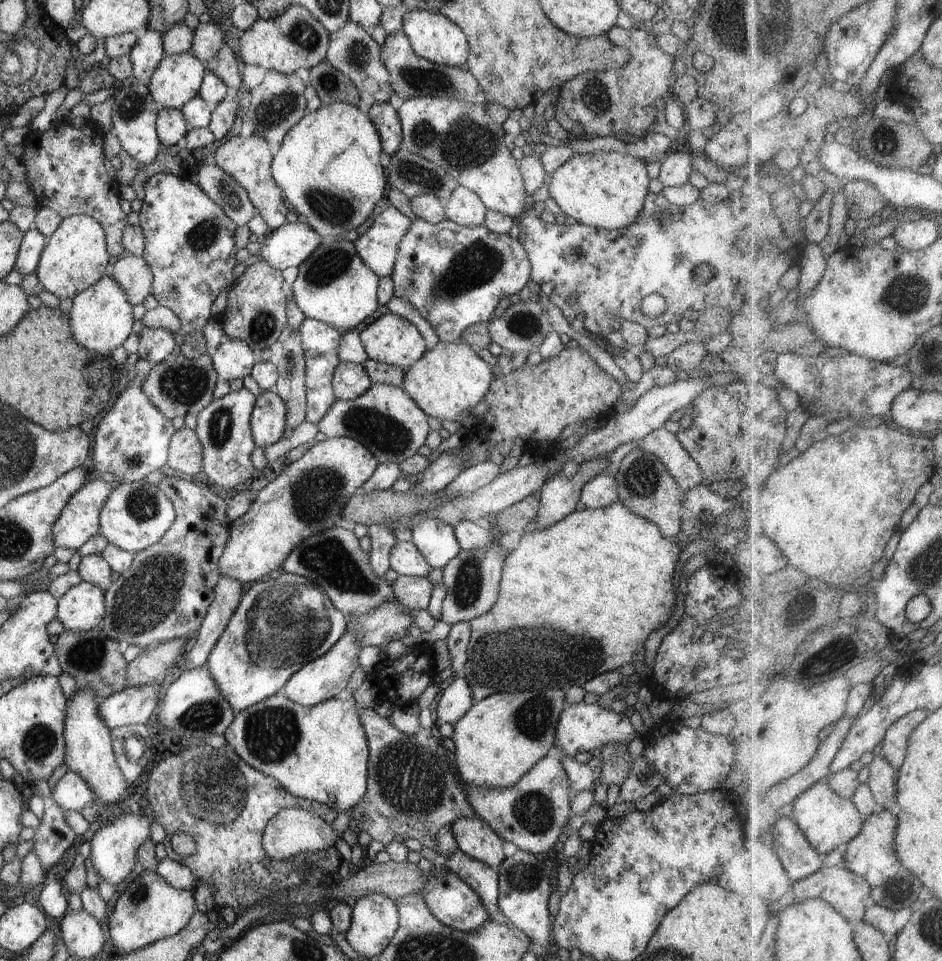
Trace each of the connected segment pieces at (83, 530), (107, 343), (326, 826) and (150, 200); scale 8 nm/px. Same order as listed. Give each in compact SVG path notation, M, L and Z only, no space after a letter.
M97 477L72 495L53 524L55 548L78 550L89 538L97 536L102 505L114 489L112 481Z
M104 275L94 284L76 293L69 312L69 325L77 343L88 351L94 351L102 356L110 356L111 352L124 344L129 334L132 334L133 304L129 301L124 289L112 277Z
M296 807L278 811L264 829L262 846L264 852L274 860L285 861L298 853L319 854L327 848L334 847L341 837L322 815Z
M158 173L147 180L144 185L145 195L142 199L142 207L139 212L139 225L142 227L145 236L145 247L142 253L142 258L148 263L153 274L153 281L151 284L151 294L159 302L160 307L169 308L181 322L181 329L184 334L190 334L190 332L200 331L201 328L208 322L208 319L212 317L210 315L210 306L212 302L216 300L216 297L223 291L228 290L237 279L234 276L234 267L237 265L237 248L234 245L234 231L237 228L237 224L226 216L226 213L218 204L216 204L208 195L190 178L184 178L182 176L176 176L172 173Z

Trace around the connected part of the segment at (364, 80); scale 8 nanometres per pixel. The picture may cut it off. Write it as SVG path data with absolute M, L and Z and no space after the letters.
M350 20L342 28L329 35L326 60L356 85L361 100L357 107L365 113L373 104L388 103L390 97L396 94L391 87L391 76L381 60L381 50L382 46L372 39L367 30Z

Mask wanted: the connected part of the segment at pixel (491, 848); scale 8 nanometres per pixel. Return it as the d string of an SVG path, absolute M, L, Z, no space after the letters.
M460 817L451 824L457 848L488 866L499 866L506 858L504 840L483 820Z

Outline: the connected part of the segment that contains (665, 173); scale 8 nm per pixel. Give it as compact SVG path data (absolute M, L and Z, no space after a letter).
M670 152L662 160L658 179L664 187L677 187L689 182L693 169L693 152Z

